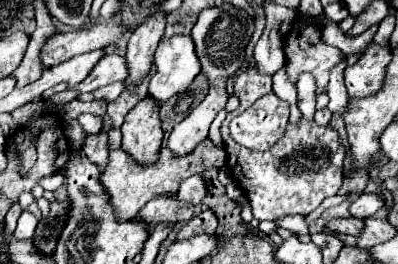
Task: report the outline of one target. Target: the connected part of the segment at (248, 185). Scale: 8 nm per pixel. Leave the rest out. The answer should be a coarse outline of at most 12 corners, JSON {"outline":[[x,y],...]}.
{"outline":[[255,67],[221,133],[227,169],[259,221],[307,215],[343,185],[337,131],[301,119],[267,151],[229,121],[271,91]]}

